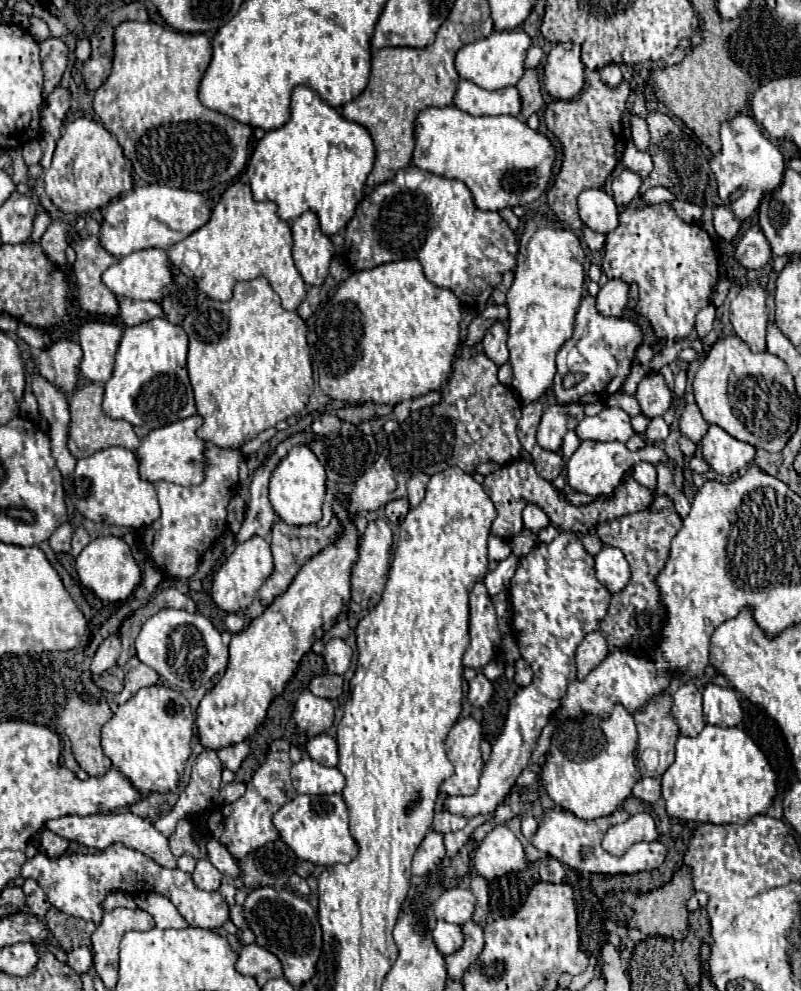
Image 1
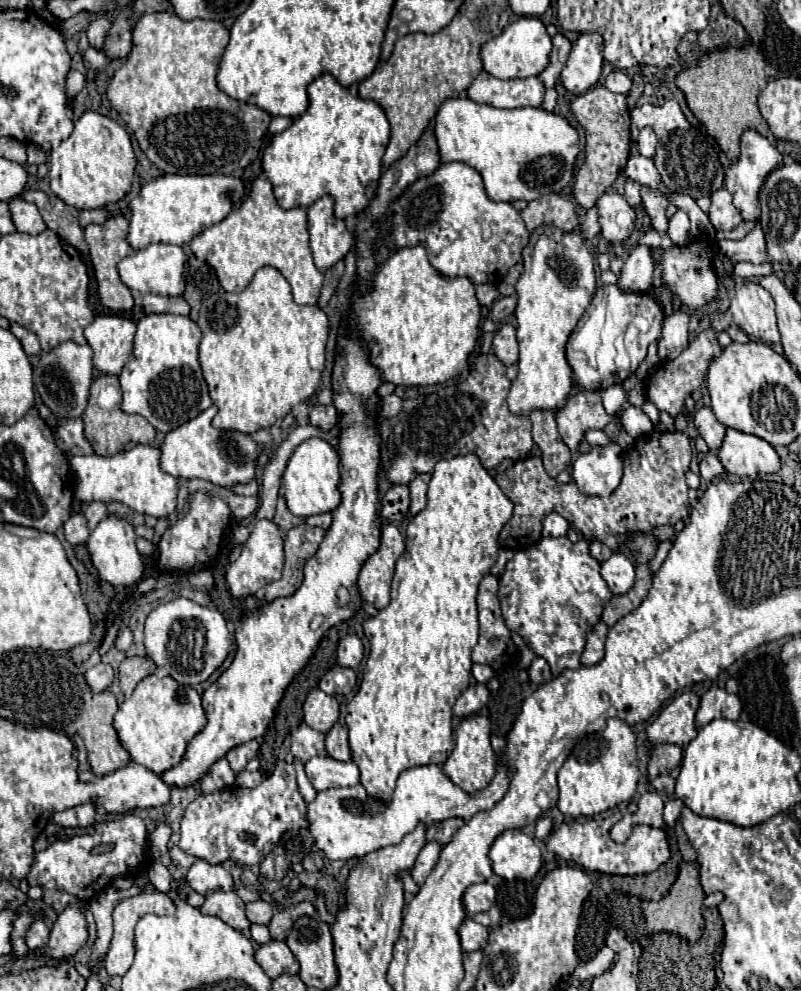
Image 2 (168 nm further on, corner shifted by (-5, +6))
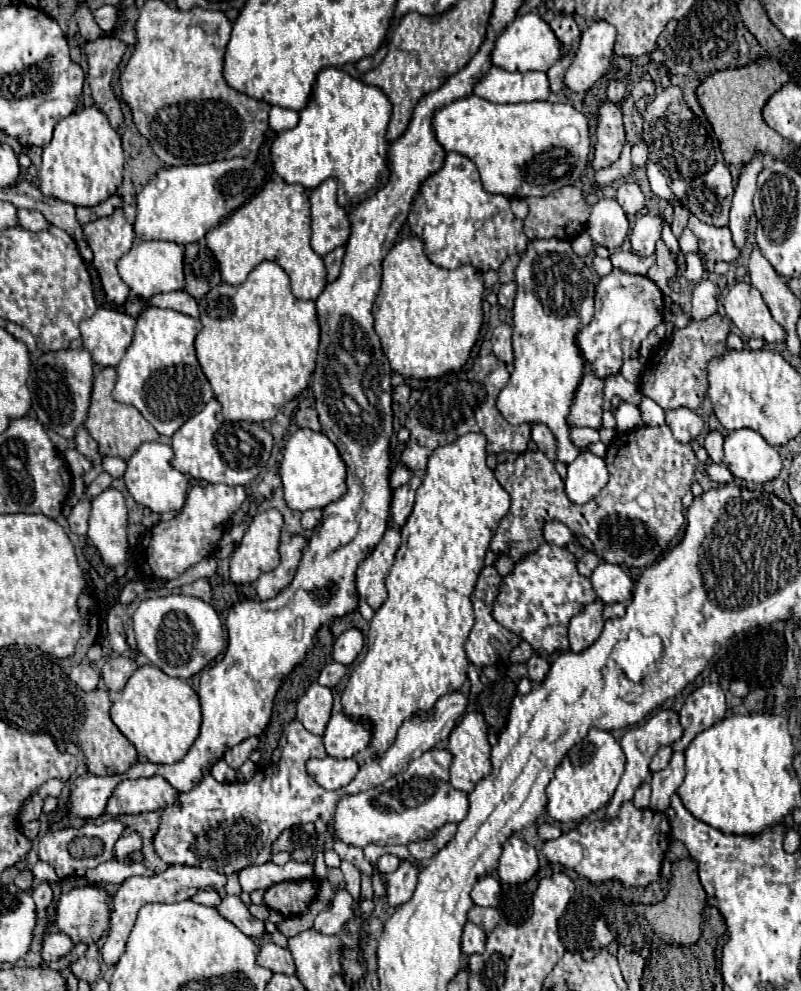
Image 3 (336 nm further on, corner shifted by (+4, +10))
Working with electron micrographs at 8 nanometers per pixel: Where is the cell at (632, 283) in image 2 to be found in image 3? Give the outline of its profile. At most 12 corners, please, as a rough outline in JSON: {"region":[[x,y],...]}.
{"region":[[640,215],[630,233],[632,253],[648,257],[664,219]]}

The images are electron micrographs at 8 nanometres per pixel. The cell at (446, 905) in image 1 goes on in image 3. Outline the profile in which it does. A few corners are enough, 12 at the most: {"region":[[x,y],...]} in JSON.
{"region":[[482,877],[470,897],[474,905],[498,907],[500,883]]}

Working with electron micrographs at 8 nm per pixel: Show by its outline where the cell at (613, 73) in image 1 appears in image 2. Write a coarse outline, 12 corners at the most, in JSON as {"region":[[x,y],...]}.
{"region":[[623,71],[607,75],[605,87],[627,95],[631,79]]}

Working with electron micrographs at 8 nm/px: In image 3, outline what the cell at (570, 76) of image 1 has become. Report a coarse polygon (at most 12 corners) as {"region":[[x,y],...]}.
{"region":[[596,21],[582,33],[564,75],[588,91],[610,69],[616,29]]}

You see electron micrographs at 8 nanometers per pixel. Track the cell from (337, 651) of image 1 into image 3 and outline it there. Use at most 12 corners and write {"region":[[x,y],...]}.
{"region":[[348,629],[334,641],[332,657],[350,665],[364,645],[358,629]]}

